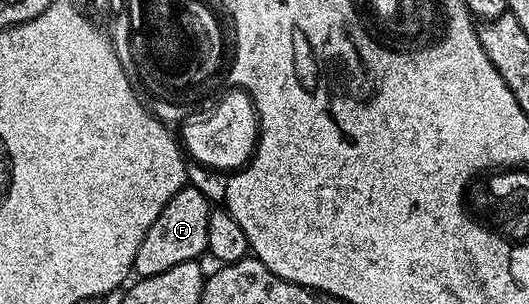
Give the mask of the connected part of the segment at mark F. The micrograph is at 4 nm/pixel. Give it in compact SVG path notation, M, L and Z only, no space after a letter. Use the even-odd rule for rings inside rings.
M186 184L158 212L158 220L150 224L146 236L142 236L142 244L138 244L138 252L134 256L132 270L141 278L156 276L166 268L174 268L174 264L195 262L208 249L206 244L206 228L210 228L210 212L213 207L209 198L194 184Z

